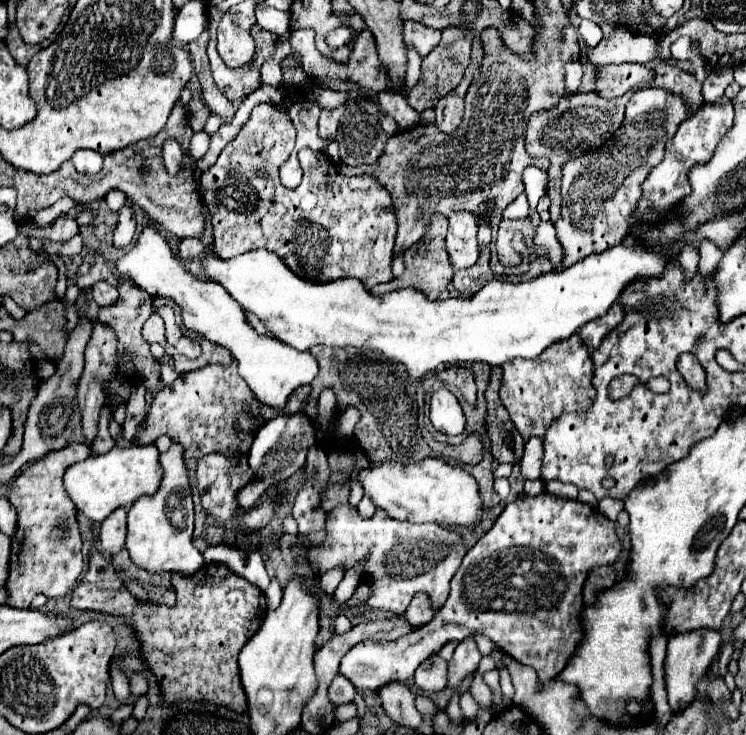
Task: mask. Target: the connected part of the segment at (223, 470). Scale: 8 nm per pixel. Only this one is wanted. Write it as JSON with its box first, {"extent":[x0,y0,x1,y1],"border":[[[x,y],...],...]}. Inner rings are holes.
{"extent":[196,453,254,523],"border":[[[210,453],[204,459],[200,459],[196,467],[196,483],[202,497],[202,505],[212,517],[216,517],[218,523],[228,523],[228,519],[236,515],[238,509],[236,489],[246,485],[252,479],[254,479],[254,471],[248,465],[248,454],[226,457],[220,453]]]}

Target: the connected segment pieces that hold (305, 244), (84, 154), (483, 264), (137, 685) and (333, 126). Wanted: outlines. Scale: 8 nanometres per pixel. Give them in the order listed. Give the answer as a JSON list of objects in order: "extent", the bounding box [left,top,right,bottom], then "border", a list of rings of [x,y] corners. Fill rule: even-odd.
[{"extent":[196,103,398,289],"border":[[[258,103],[236,139],[222,149],[218,161],[210,169],[198,173],[196,191],[212,215],[216,253],[220,257],[236,257],[258,247],[264,247],[282,259],[288,255],[304,253],[304,279],[316,283],[326,283],[338,277],[358,277],[368,289],[372,289],[376,283],[392,281],[392,257],[398,225],[388,191],[372,175],[348,177],[338,173],[334,163],[332,175],[324,175],[322,169],[310,169],[298,185],[298,193],[286,189],[280,183],[278,169],[290,157],[294,143],[296,129],[288,119],[286,109],[280,109],[272,103]]]},{"extent":[72,151,102,173],"border":[[[76,151],[72,155],[72,163],[80,173],[98,173],[102,169],[102,155],[98,151]]]},{"extent":[452,251,494,295],"border":[[[482,251],[476,265],[472,265],[470,269],[464,269],[460,273],[456,273],[456,279],[452,281],[454,287],[460,293],[466,295],[474,295],[476,291],[480,291],[480,287],[484,287],[484,283],[488,283],[490,279],[494,279],[494,273],[490,269],[490,251]]]},{"extent":[130,671,148,695],"border":[[[144,671],[134,673],[134,677],[130,679],[130,689],[132,689],[134,695],[146,693],[146,689],[148,689],[148,679],[146,679],[146,673],[144,673]]]},{"extent":[318,109,344,141],"border":[[[334,109],[334,111],[322,111],[318,119],[318,133],[324,141],[332,141],[338,129],[338,121],[344,115],[344,109]]]}]

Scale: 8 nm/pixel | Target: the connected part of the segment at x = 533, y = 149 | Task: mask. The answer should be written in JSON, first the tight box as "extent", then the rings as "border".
{"extent":[526,91,632,221],"border":[[[590,91],[590,93],[574,93],[560,99],[560,103],[548,111],[540,111],[530,117],[528,129],[526,129],[526,149],[532,157],[548,157],[550,159],[550,183],[546,195],[550,197],[550,221],[556,221],[560,217],[560,165],[564,165],[568,159],[580,157],[582,151],[590,147],[600,147],[614,135],[614,127],[620,127],[624,121],[624,109],[630,99],[632,91],[622,95],[620,99],[604,99],[602,95]]]}

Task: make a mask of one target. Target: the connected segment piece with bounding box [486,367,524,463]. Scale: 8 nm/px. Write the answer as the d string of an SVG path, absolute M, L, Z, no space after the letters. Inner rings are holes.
M492 367L492 377L490 377L490 383L488 383L488 389L486 389L486 433L488 433L490 443L492 443L494 459L498 463L516 463L516 461L522 459L524 441L522 441L522 435L516 431L506 407L500 403L500 395L498 395L500 381L502 381L502 369Z

